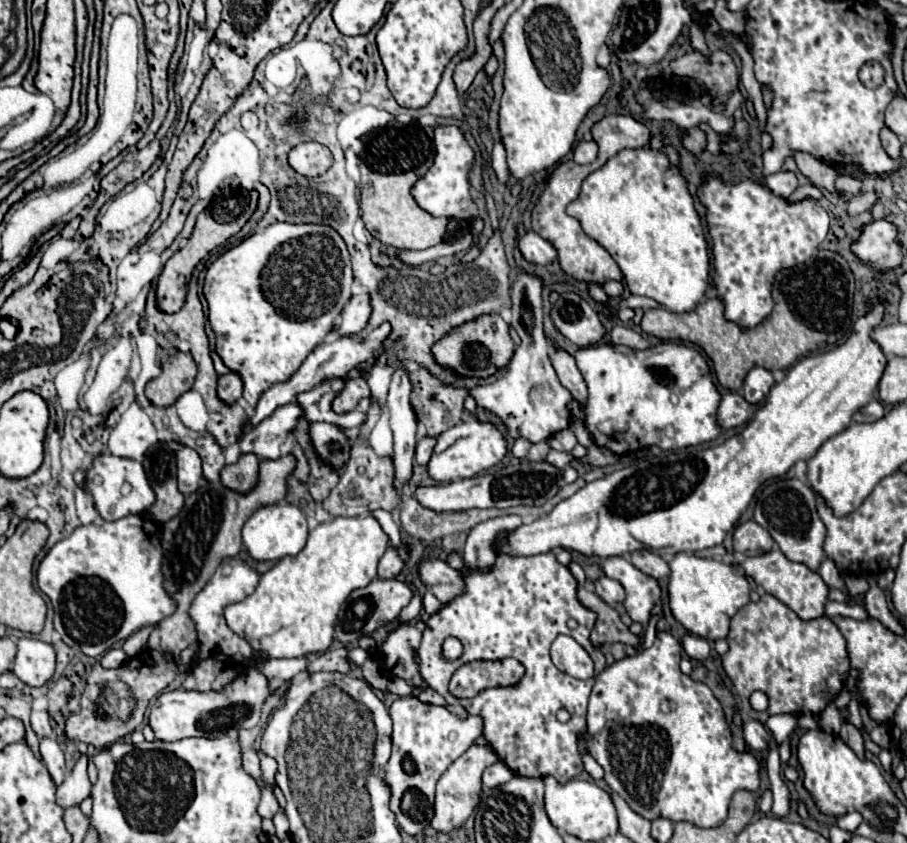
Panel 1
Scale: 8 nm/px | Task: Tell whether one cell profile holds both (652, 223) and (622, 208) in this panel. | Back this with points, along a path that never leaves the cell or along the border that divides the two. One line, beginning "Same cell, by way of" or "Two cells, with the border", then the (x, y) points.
Same cell, by way of (637, 211)

